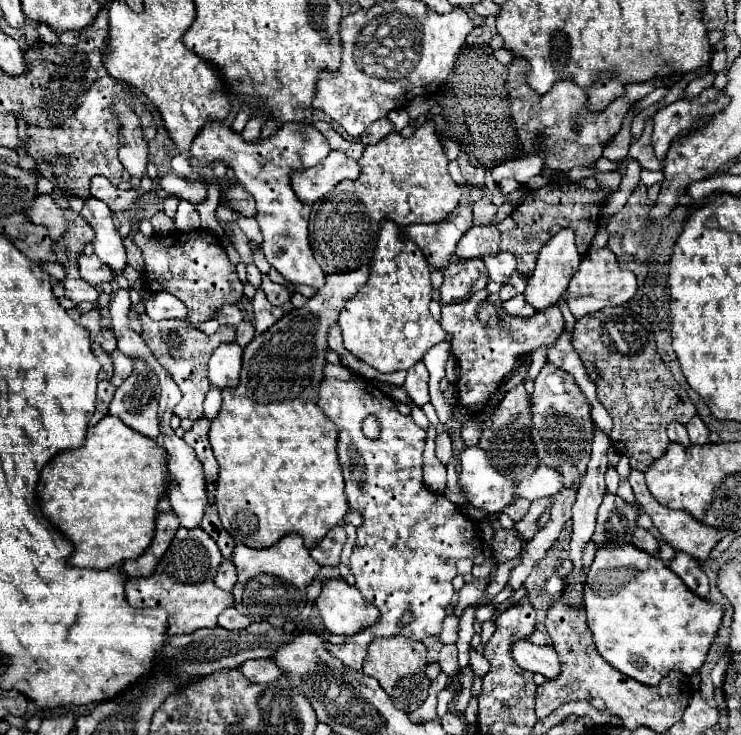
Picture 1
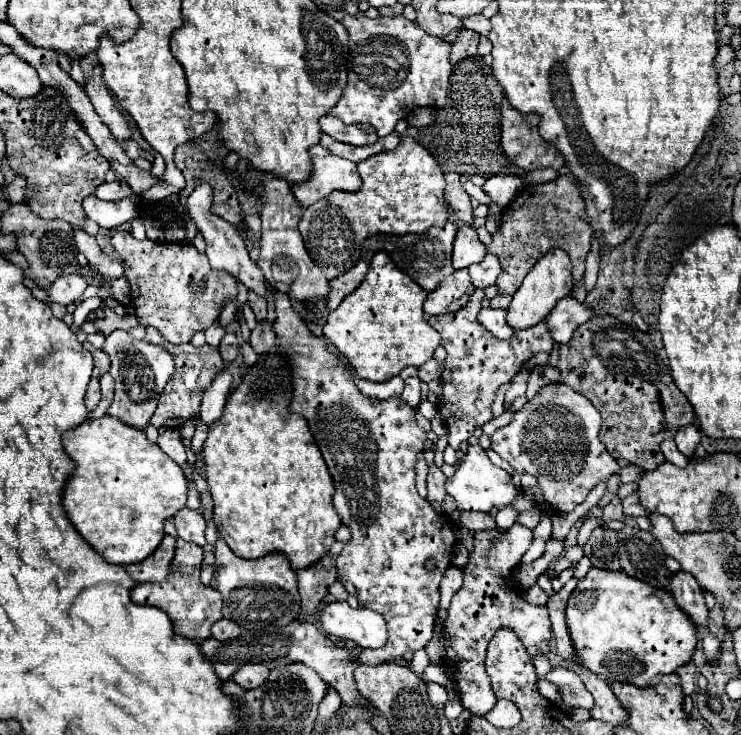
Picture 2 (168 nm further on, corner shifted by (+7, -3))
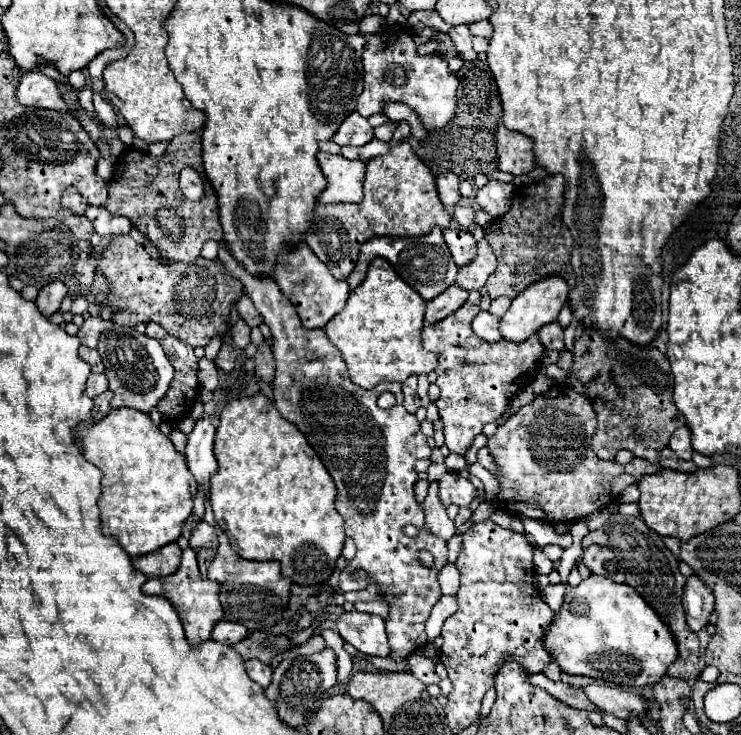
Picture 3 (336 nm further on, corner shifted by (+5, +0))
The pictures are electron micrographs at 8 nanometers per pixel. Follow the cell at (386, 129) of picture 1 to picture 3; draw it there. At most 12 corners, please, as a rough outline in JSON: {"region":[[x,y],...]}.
{"region":[[357,111],[333,135],[339,145],[361,147],[373,139],[373,127]]}

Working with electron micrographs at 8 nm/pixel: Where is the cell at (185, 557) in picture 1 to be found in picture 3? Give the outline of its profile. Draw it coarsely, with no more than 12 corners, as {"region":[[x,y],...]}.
{"region":[[197,553],[181,567],[143,585],[147,595],[173,601],[185,637],[199,645],[223,619],[219,585],[203,579]]}

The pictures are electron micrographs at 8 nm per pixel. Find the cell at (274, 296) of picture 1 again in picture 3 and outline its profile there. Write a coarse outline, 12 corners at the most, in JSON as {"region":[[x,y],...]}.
{"region":[[247,295],[237,301],[237,313],[249,327],[263,323]]}

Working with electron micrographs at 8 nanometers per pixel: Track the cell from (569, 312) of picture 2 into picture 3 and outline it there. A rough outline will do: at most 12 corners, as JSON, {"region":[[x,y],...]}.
{"region":[[557,321],[545,325],[539,335],[547,351],[565,349],[563,329]]}

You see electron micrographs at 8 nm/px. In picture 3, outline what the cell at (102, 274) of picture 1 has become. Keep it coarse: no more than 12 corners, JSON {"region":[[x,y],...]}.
{"region":[[61,281],[39,291],[35,299],[41,315],[51,317],[59,309],[69,287]]}

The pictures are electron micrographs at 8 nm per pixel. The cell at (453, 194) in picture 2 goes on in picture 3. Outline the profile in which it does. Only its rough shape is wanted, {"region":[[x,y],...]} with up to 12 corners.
{"region":[[455,173],[435,177],[439,199],[445,207],[455,207],[461,199]]}

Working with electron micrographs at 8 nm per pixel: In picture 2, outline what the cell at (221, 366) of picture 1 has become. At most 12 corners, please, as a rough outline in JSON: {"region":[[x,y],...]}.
{"region":[[223,370],[203,392],[203,422],[213,424],[221,416],[231,374]]}

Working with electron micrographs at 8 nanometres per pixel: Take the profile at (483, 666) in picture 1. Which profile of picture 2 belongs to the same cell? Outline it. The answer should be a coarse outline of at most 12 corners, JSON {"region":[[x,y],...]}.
{"region":[[519,524],[475,532],[445,620],[443,662],[471,714],[497,698],[485,674],[495,630],[549,652],[547,608],[513,570],[533,542]]}

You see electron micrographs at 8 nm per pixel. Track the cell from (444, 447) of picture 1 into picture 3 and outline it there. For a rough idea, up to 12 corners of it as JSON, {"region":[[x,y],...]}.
{"region":[[437,483],[425,497],[425,529],[449,541],[455,523],[439,501]]}

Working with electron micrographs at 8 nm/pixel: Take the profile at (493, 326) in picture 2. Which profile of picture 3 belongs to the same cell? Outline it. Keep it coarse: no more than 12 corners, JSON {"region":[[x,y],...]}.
{"region":[[481,311],[471,327],[485,341],[499,341],[499,317]]}

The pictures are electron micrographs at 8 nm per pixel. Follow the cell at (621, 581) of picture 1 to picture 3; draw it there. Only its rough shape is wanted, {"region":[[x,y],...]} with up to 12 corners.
{"region":[[625,583],[567,587],[543,645],[563,673],[659,683],[679,653]]}

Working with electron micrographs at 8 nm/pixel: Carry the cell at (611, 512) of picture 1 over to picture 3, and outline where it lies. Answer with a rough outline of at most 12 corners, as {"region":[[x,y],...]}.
{"region":[[591,545],[581,559],[593,575],[625,583],[625,571],[607,547]]}

